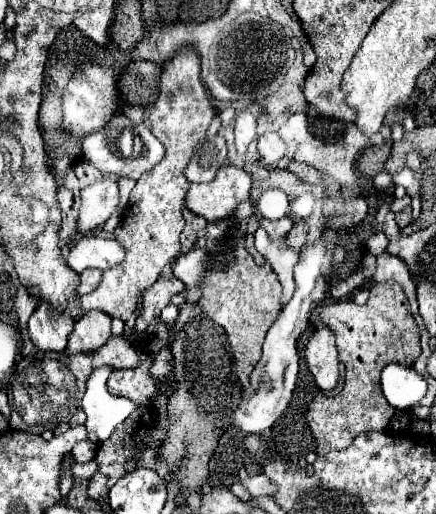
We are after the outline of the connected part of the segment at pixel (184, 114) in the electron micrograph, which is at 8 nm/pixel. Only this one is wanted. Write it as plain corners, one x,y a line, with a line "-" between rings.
186,46
178,50
174,58
162,64
160,96
148,116
150,130
164,144
166,156
152,170
144,172
136,182
130,194
130,204
124,210
118,228
114,230
114,240
118,240
124,246
126,256
120,264
102,272
102,280
90,296
80,296
80,306
84,312
96,308
110,314
112,318
120,318
126,322
136,312
142,292
156,282
158,274
166,264
178,258
178,238
184,228
180,208
190,186
190,182
184,176
184,168
196,144
204,140
214,114
216,110
212,106
212,100
200,80
200,56
194,48

